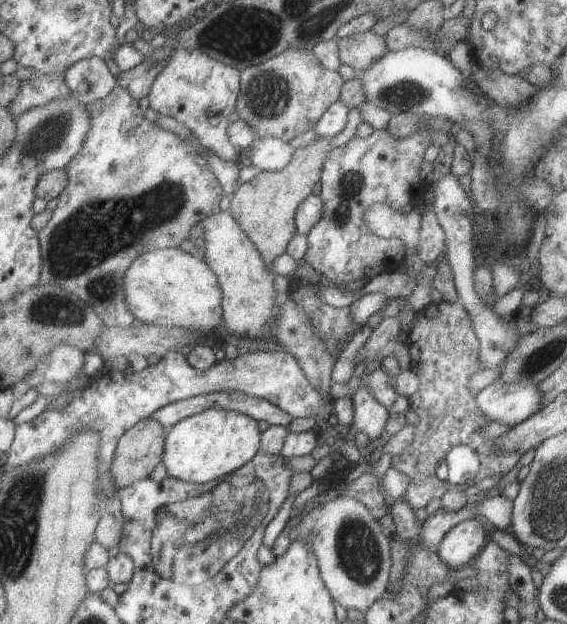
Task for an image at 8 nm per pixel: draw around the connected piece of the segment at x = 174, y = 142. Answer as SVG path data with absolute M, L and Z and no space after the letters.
M120 85L114 88L114 91L104 99L89 103L89 112L91 113L91 128L88 137L85 139L85 144L80 152L70 160L70 163L64 168L68 174L69 180L67 188L62 191L58 198L56 209L53 211L53 218L49 221L44 229L39 231L41 237L42 255L43 255L43 272L41 283L46 285L58 285L69 292L77 294L88 305L92 305L97 310L98 315L102 317L102 321L106 321L106 325L110 327L129 328L132 324L137 323L137 317L130 313L128 301L126 301L125 279L126 271L132 267L132 263L148 251L156 251L158 249L179 248L184 242L188 241L194 225L199 225L208 216L220 211L221 197L224 197L220 188L218 177L212 173L212 167L208 163L208 159L204 157L204 152L196 145L198 139L194 138L194 142L180 139L180 135L176 135L172 131L168 131L159 127L150 119L144 117L144 109L142 109L137 100L128 88Z

